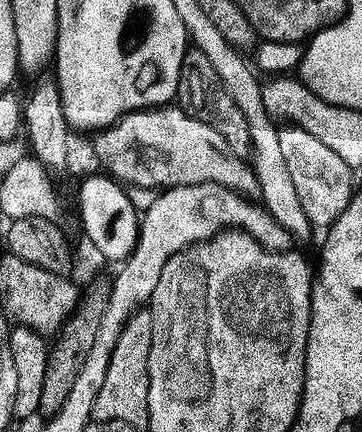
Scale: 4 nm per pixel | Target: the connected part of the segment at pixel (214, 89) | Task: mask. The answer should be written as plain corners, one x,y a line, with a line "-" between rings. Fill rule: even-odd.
195,47
189,48
184,57
176,101
179,108
194,119
198,119
198,123
206,123
206,127
214,127
214,131
218,131
218,135
222,135
222,139
226,139
228,146
234,150
234,155
247,158
253,152
250,128
246,123
245,115
242,115
238,103
226,91
222,79
218,77
218,72
214,71
213,64

